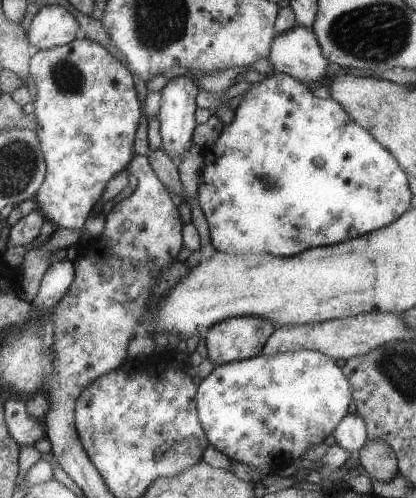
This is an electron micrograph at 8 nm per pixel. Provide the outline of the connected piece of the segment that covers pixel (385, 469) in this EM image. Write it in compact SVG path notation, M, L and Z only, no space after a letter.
M368 439L354 459L378 482L390 482L399 473L394 450L382 440Z

